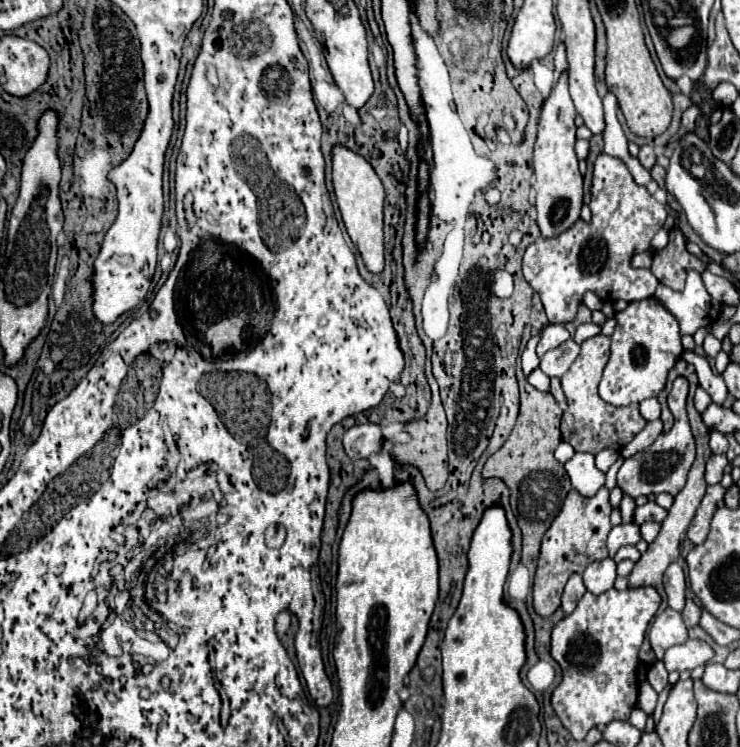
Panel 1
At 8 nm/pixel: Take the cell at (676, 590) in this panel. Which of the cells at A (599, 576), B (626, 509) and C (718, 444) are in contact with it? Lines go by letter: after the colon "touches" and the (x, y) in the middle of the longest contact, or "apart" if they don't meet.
A: apart
B: apart
C: apart

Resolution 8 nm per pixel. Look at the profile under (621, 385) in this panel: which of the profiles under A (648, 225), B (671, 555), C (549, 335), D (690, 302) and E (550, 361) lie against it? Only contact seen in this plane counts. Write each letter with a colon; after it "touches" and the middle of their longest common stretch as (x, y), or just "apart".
A: touches (641, 299)
B: touches (674, 364)
C: apart
D: touches (669, 312)
E: apart

